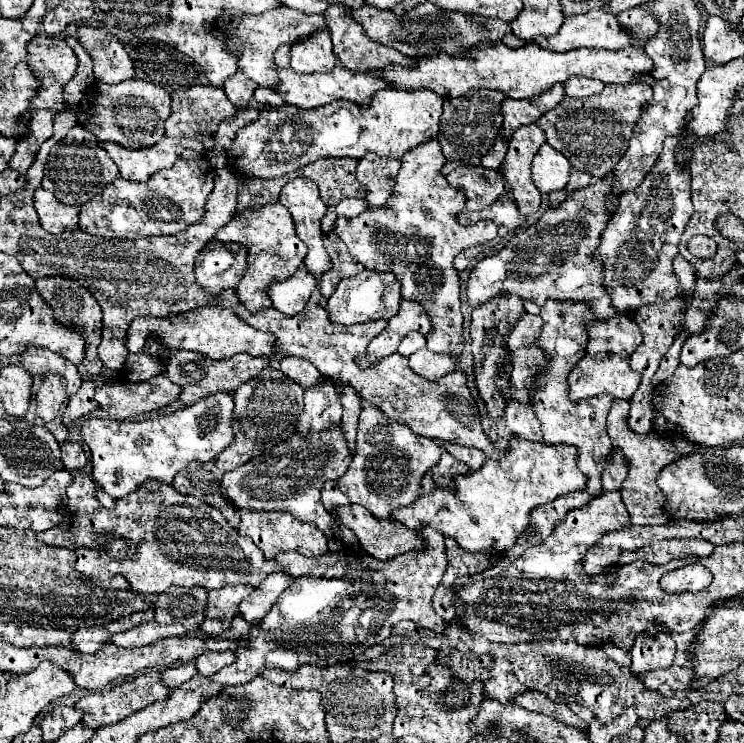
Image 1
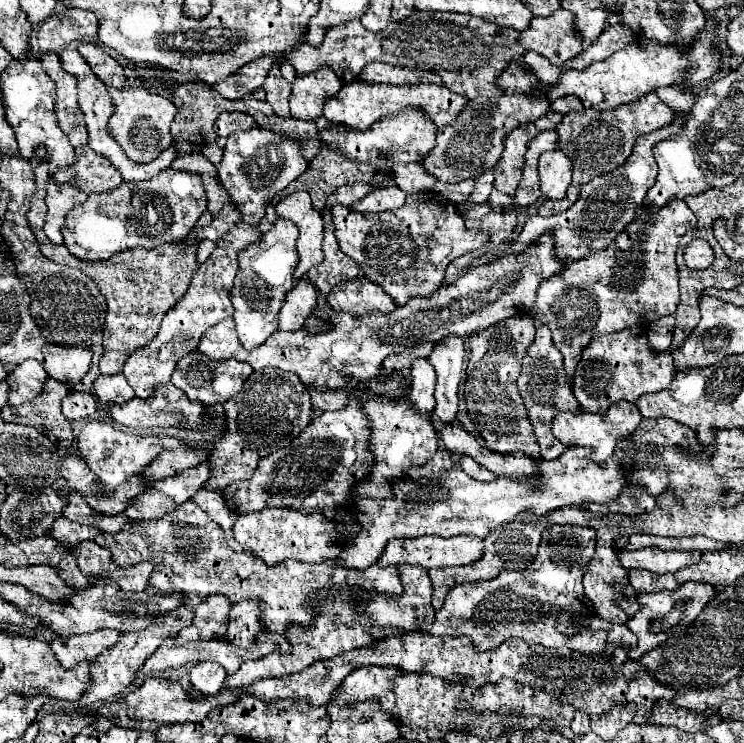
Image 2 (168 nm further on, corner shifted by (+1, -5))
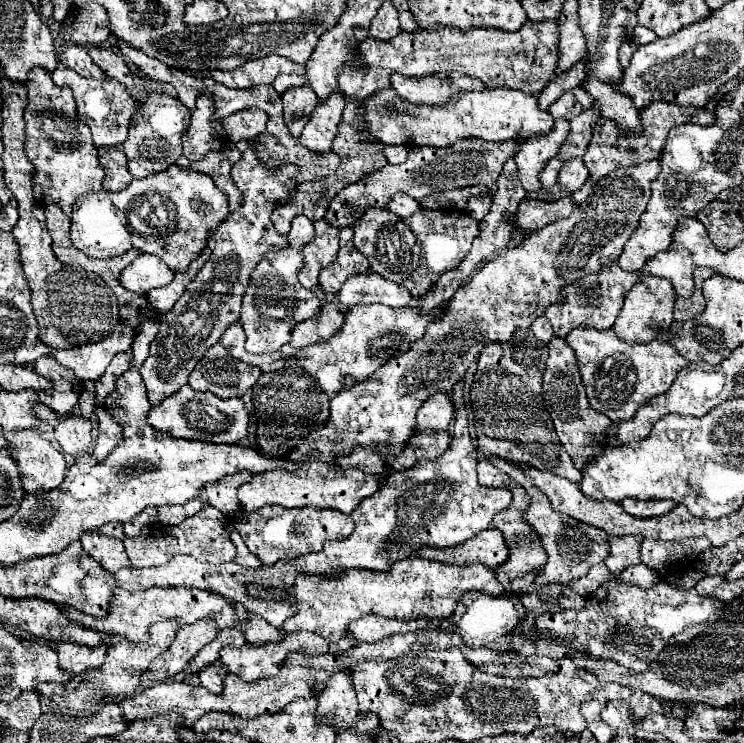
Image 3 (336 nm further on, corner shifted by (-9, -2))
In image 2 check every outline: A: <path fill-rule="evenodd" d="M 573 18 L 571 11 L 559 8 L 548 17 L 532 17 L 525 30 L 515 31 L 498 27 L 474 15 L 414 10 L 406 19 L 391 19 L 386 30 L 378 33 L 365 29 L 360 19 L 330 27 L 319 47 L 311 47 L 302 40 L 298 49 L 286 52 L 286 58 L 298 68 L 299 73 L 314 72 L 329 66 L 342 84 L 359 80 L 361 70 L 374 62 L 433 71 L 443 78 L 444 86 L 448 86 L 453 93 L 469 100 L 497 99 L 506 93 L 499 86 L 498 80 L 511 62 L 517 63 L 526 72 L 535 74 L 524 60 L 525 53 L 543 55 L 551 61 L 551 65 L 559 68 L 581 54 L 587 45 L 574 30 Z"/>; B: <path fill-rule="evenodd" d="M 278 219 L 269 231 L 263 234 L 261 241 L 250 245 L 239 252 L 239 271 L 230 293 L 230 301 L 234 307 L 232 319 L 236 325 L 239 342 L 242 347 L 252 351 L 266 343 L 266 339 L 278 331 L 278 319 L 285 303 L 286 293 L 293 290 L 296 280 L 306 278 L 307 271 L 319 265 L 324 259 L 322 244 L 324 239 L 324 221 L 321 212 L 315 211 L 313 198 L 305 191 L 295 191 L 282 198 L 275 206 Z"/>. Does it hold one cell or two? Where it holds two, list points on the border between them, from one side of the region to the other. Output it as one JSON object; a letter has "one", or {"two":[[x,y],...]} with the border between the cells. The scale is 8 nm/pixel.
{"A":"one","B":{"two":[[278,217],[289,219],[297,227],[295,241],[297,263],[292,272],[295,280]]}}

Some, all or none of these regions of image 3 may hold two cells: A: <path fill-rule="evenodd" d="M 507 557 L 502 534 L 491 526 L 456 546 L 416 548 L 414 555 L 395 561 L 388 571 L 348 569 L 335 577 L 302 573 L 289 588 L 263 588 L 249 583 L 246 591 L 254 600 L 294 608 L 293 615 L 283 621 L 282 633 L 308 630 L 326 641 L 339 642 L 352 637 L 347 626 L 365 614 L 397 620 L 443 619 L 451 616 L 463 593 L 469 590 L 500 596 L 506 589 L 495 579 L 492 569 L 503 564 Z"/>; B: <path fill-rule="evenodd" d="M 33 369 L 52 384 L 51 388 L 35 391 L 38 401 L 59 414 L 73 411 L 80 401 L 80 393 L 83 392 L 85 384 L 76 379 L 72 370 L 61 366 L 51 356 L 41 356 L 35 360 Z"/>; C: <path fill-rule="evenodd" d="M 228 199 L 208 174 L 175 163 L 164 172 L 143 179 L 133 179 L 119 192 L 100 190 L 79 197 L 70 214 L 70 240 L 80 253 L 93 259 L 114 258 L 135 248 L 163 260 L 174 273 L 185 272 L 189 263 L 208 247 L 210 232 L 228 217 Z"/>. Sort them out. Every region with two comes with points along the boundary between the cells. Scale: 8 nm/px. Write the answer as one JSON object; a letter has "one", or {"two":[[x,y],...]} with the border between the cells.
{"A":{"two":[[413,555],[466,566],[477,562],[491,569]]},"B":"one","C":"one"}

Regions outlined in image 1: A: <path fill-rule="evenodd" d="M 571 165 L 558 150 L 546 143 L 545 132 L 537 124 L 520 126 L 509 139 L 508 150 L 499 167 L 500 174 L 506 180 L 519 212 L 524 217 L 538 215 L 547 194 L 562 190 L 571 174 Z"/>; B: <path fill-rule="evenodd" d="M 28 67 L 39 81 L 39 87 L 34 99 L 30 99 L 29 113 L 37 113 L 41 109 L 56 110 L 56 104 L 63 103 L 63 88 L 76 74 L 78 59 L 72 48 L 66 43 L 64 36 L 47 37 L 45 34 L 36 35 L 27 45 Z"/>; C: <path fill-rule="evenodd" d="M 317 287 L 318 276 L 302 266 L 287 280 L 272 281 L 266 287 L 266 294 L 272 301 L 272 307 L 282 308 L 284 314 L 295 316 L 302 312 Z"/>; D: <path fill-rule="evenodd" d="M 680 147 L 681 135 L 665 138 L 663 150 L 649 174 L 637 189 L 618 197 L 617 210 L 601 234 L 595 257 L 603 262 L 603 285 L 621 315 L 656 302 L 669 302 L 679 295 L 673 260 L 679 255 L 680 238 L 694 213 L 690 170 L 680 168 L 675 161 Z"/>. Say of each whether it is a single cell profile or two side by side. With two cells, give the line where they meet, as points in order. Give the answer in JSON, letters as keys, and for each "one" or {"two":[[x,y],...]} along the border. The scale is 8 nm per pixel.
{"A":{"two":[[545,143],[535,152],[530,162],[531,180],[543,196]]},"B":"one","C":"one","D":"one"}

